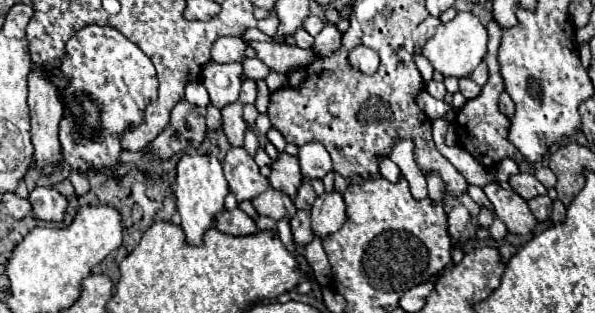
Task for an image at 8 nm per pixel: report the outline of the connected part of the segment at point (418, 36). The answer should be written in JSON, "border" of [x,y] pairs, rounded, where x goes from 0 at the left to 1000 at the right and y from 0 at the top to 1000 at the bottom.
{"border":[[[718,54],[718,61],[694,99],[694,131],[697,131],[697,163],[701,163],[701,176],[708,169],[714,131],[731,112],[731,99],[734,99],[738,80],[741,80],[741,67],[738,67],[734,54]]]}

